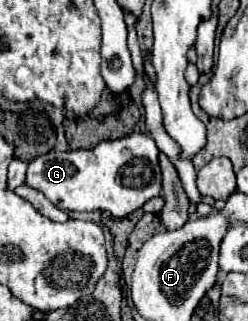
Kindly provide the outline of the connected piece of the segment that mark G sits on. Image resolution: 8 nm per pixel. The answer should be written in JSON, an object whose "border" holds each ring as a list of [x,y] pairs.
{"border":[[[132,132],[120,140],[100,142],[92,150],[50,150],[48,154],[28,162],[24,184],[42,192],[62,210],[106,210],[116,218],[126,218],[136,208],[142,208],[152,196],[160,196],[162,176],[158,154],[160,150],[156,148],[154,140],[142,132]]]}

